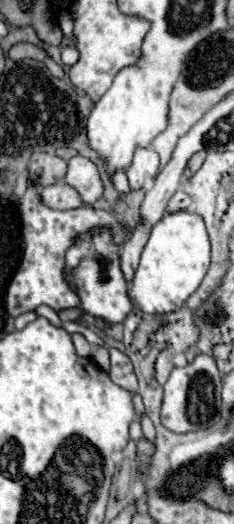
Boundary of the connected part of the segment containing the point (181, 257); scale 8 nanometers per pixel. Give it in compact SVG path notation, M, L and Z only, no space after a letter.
M192 212L166 214L150 232L140 266L130 282L132 304L146 314L168 314L178 310L196 292L210 268L210 240L204 220Z

